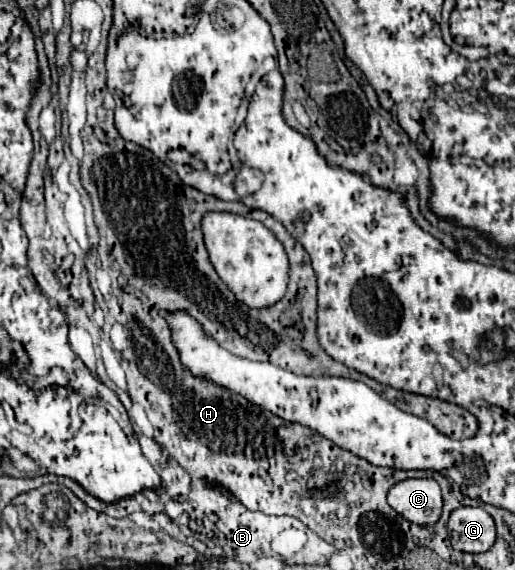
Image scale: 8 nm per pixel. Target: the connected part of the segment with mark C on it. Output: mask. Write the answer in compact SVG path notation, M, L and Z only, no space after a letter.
M406 479L388 491L388 505L416 525L434 525L442 515L442 493L434 479Z

